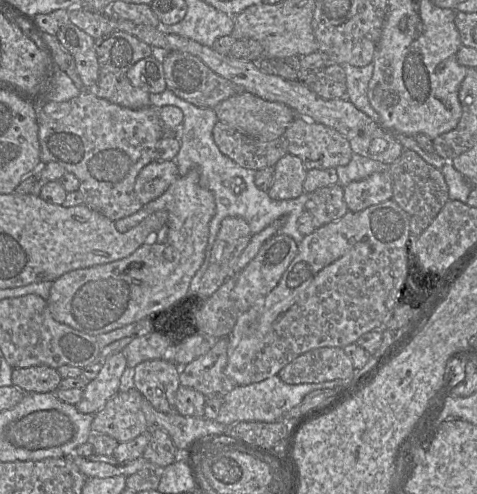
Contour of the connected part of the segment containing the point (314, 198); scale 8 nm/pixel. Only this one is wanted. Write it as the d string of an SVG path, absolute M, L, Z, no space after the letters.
M338 183L310 193L305 209L313 215L320 226L341 219L349 211L343 187Z

